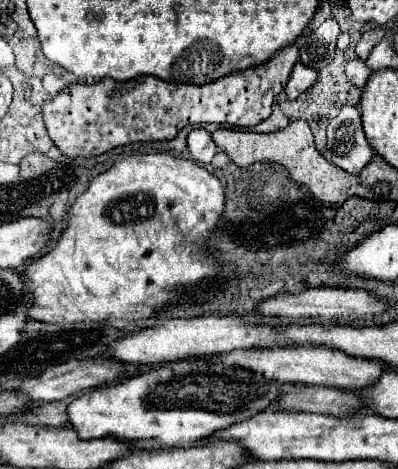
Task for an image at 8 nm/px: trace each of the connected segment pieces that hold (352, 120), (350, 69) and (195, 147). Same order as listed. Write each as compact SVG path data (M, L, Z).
M345 106L327 126L327 148L331 150L331 162L339 168L343 168L349 174L359 174L361 168L373 158L373 150L363 134L361 116L355 106Z
M355 58L355 60L349 60L349 62L347 62L347 66L345 66L345 74L347 74L347 78L349 78L355 86L361 88L361 86L369 80L369 76L371 76L371 68L367 68L365 62L363 62L361 58Z
M197 128L197 130L189 132L189 152L195 162L211 164L215 152L217 152L217 144L213 142L211 134L205 128Z

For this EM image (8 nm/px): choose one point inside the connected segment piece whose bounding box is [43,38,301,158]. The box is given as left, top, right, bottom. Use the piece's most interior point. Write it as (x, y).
(83, 119)

